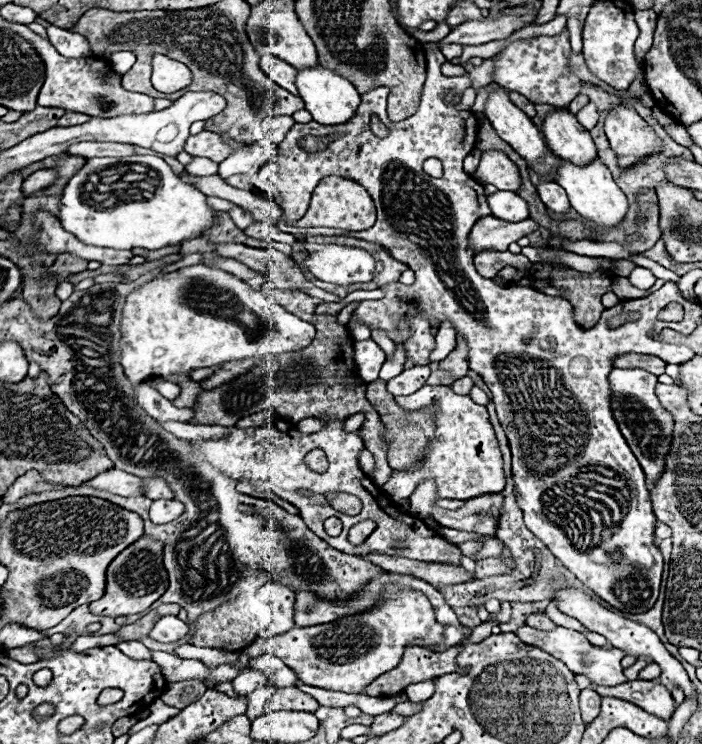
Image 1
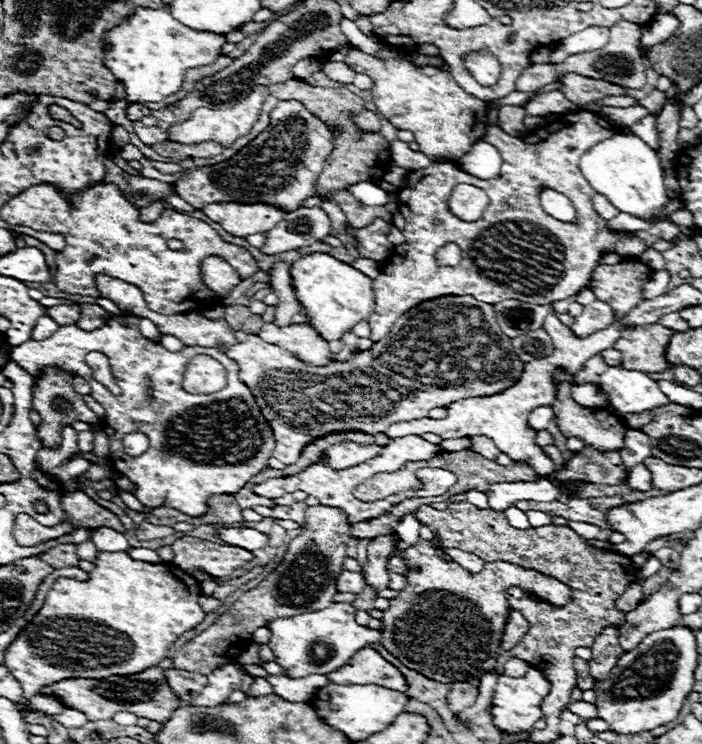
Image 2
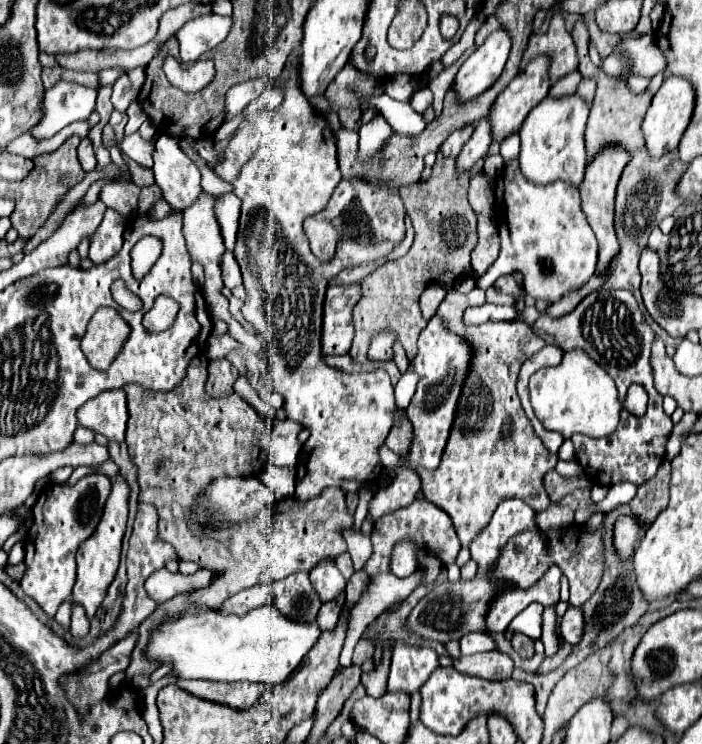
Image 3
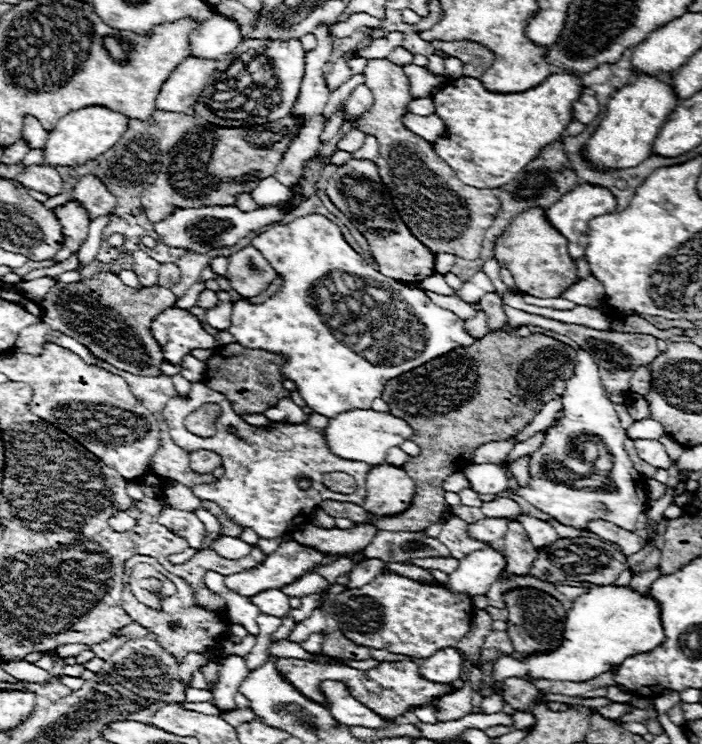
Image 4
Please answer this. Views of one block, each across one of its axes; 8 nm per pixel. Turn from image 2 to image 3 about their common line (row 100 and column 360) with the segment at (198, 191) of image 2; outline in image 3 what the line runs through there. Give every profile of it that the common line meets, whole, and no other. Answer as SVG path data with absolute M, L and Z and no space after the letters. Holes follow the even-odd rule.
M360 282L348 286L330 286L324 300L324 330L322 350L324 354L342 356L348 354L354 338L352 310L362 296Z

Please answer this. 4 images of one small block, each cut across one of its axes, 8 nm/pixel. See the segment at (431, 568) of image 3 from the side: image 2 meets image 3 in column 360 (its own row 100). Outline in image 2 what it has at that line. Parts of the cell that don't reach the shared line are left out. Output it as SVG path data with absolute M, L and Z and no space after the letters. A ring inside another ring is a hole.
M574 72L562 74L558 78L558 84L562 94L572 100L574 104L588 104L594 100L600 100L604 96L622 96L624 88L618 84L610 84L604 80L594 80L594 78L586 78Z

